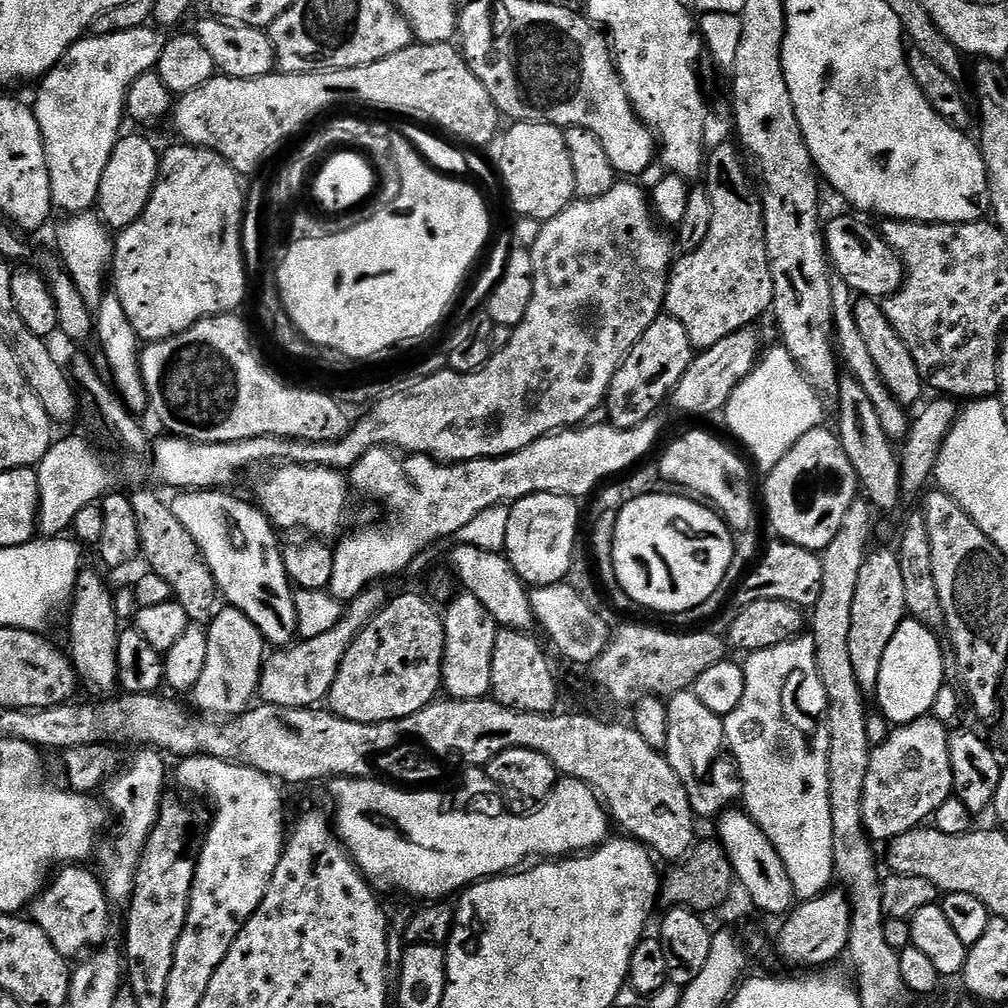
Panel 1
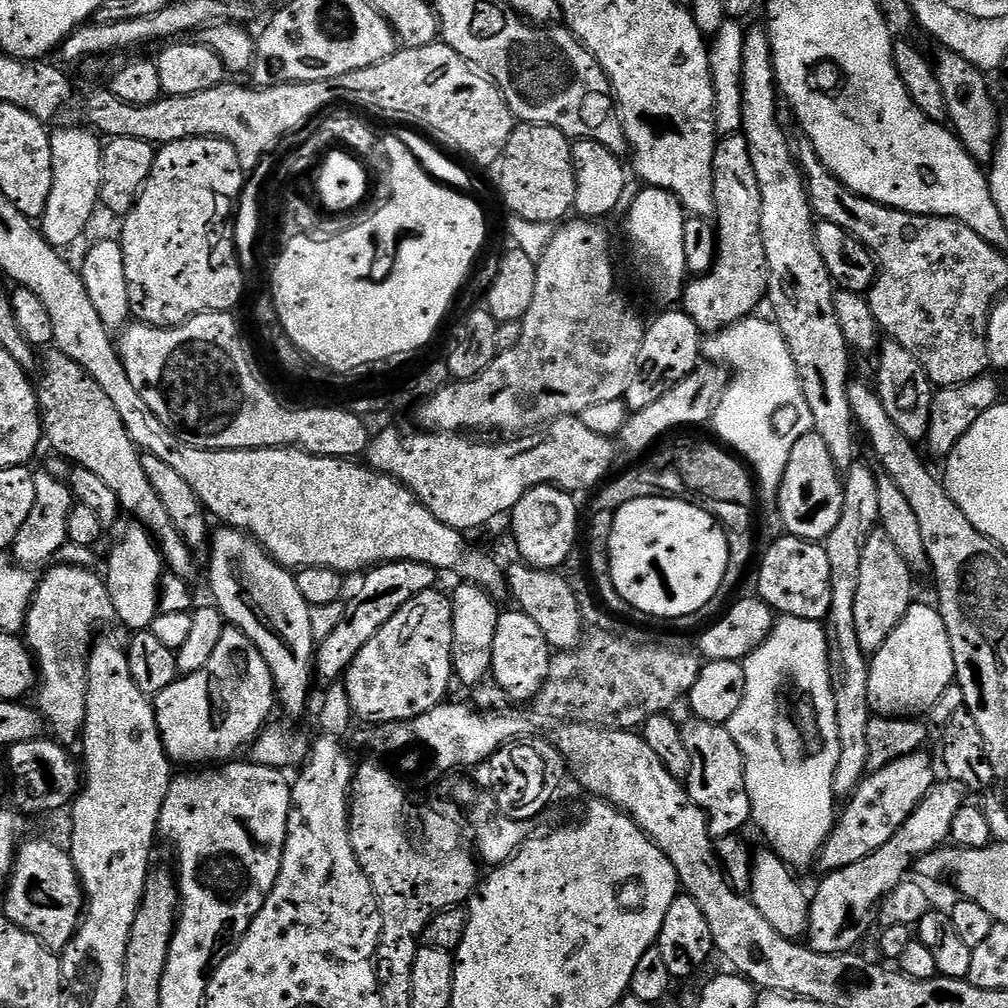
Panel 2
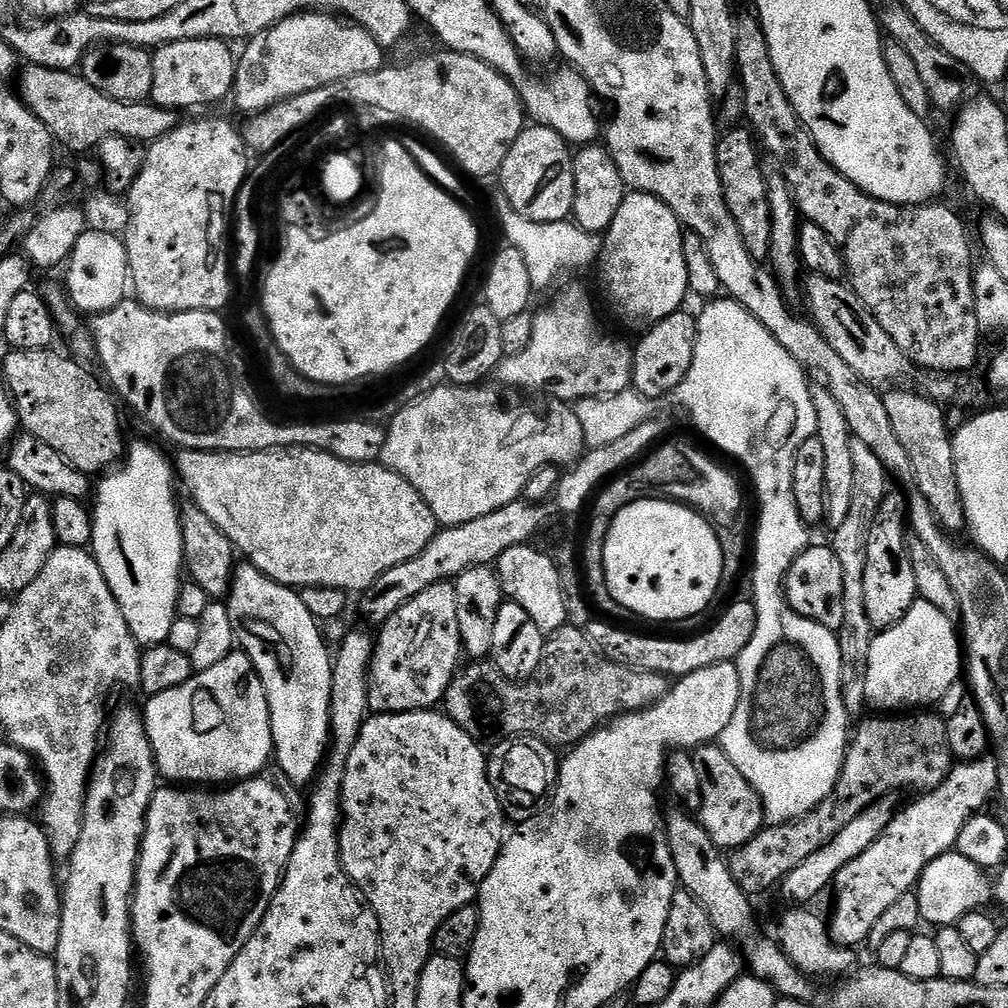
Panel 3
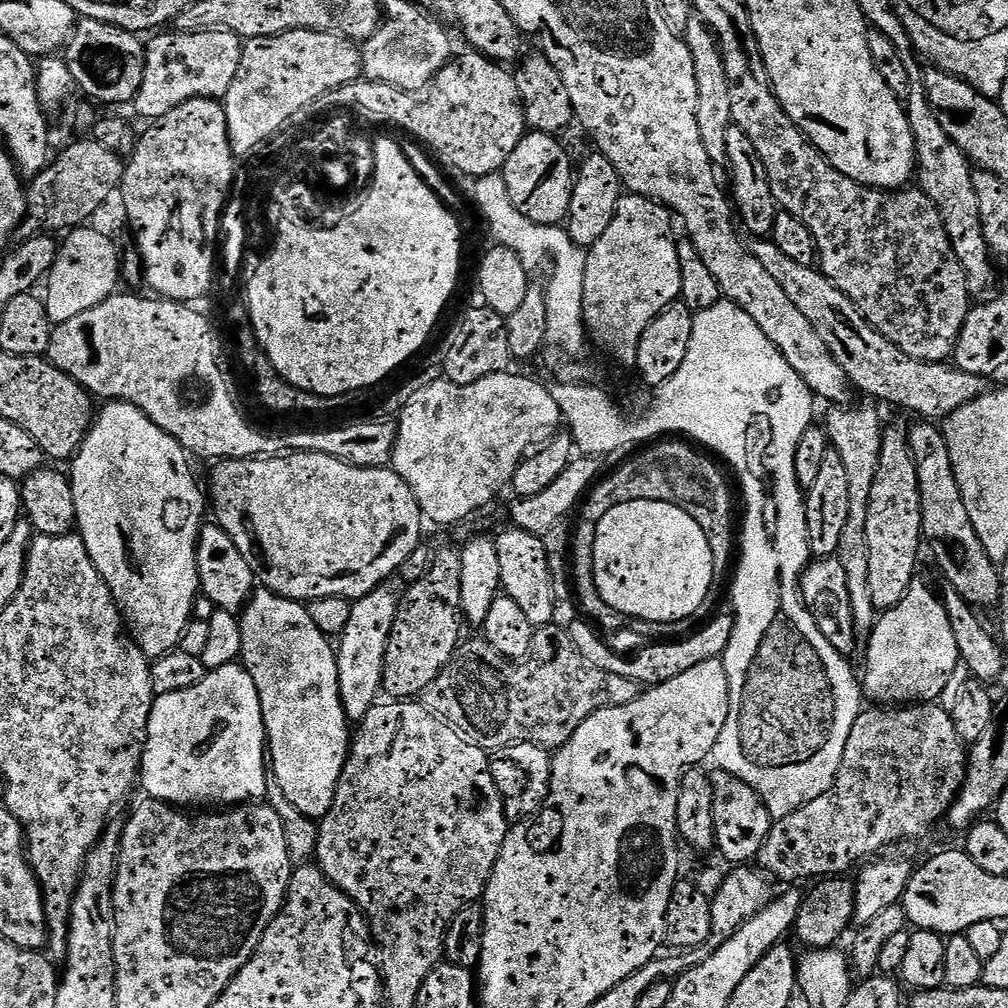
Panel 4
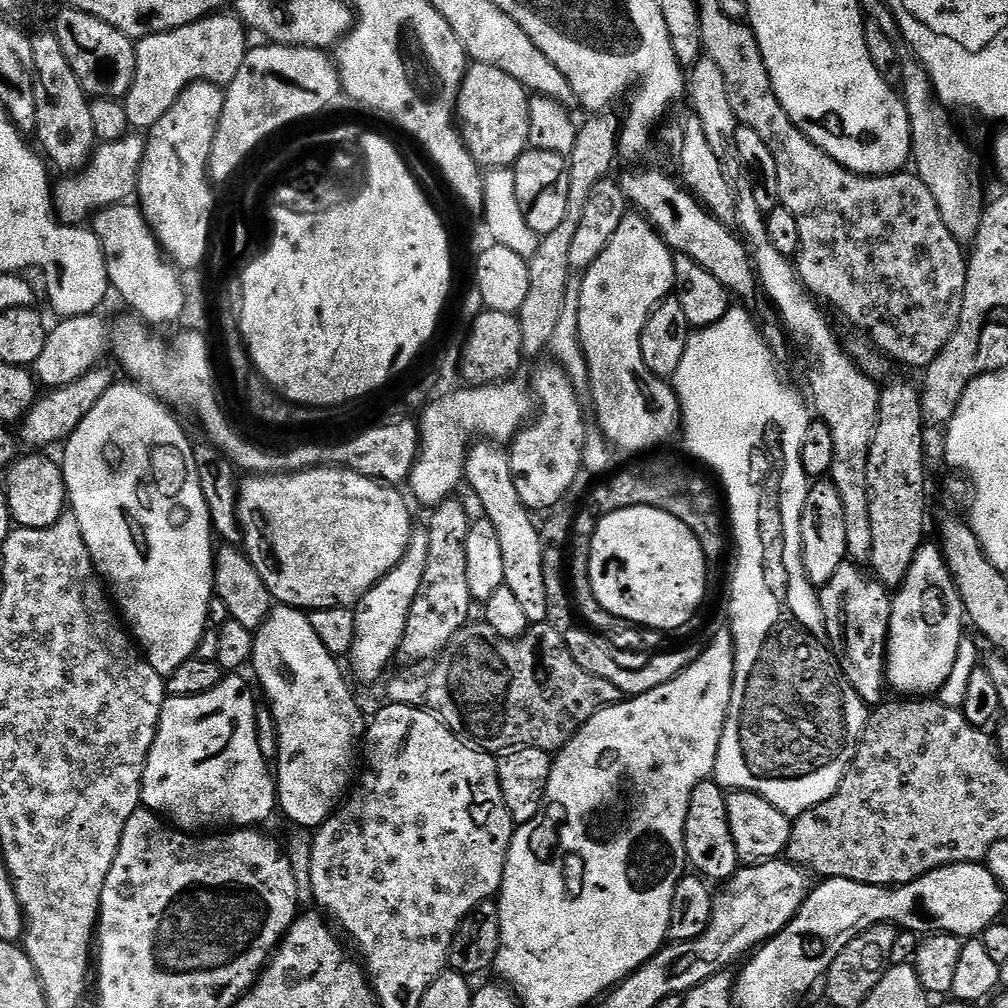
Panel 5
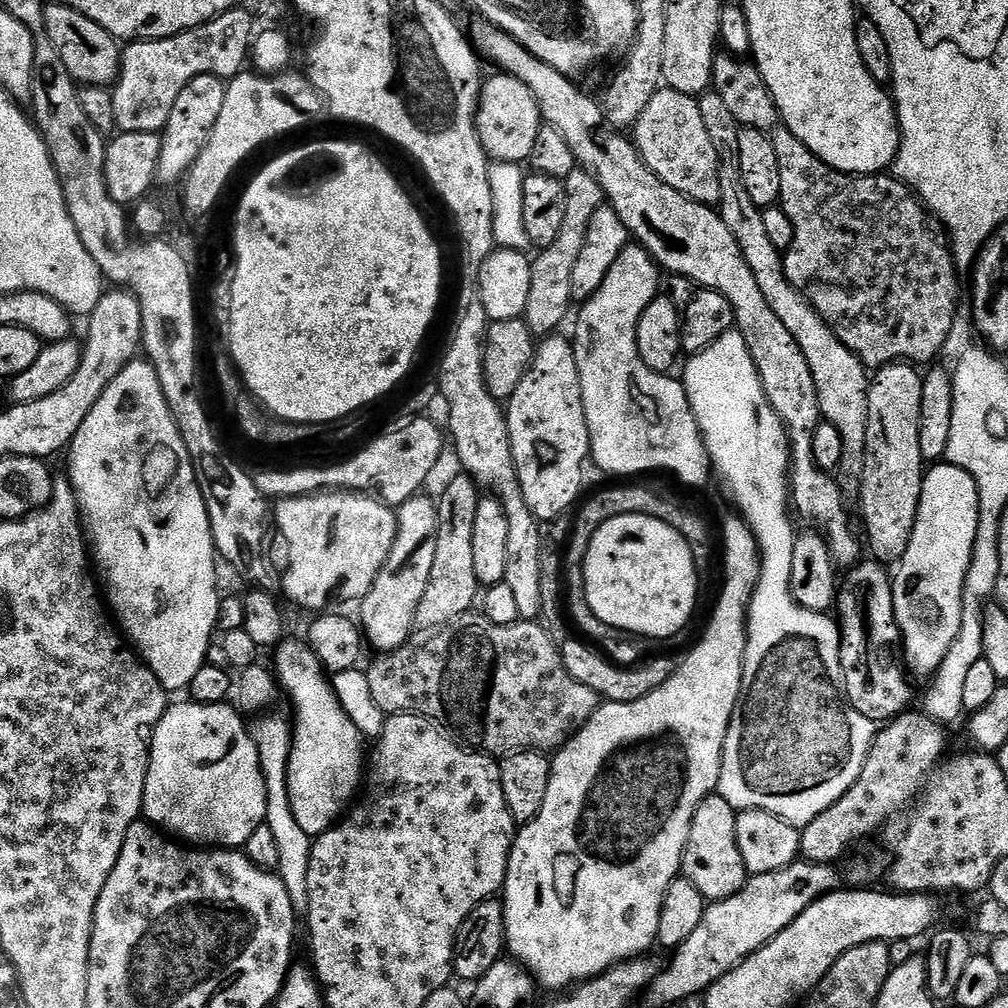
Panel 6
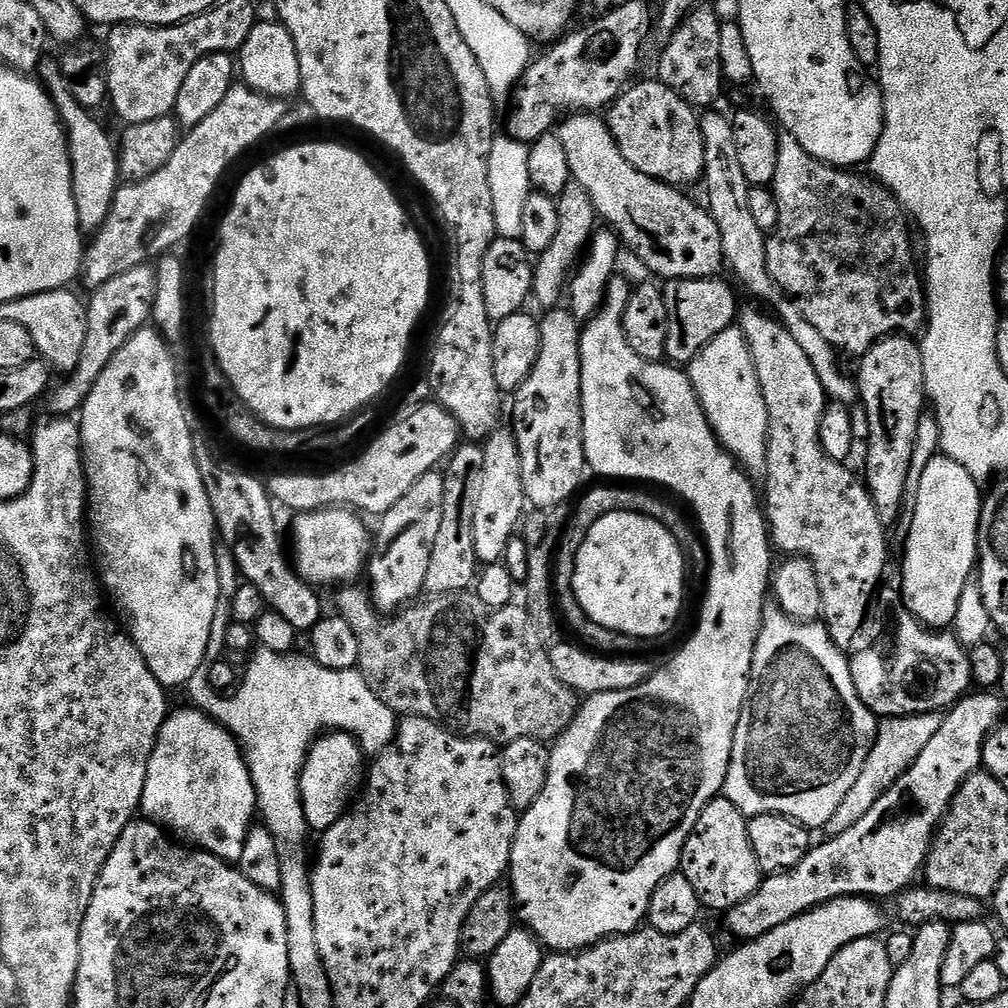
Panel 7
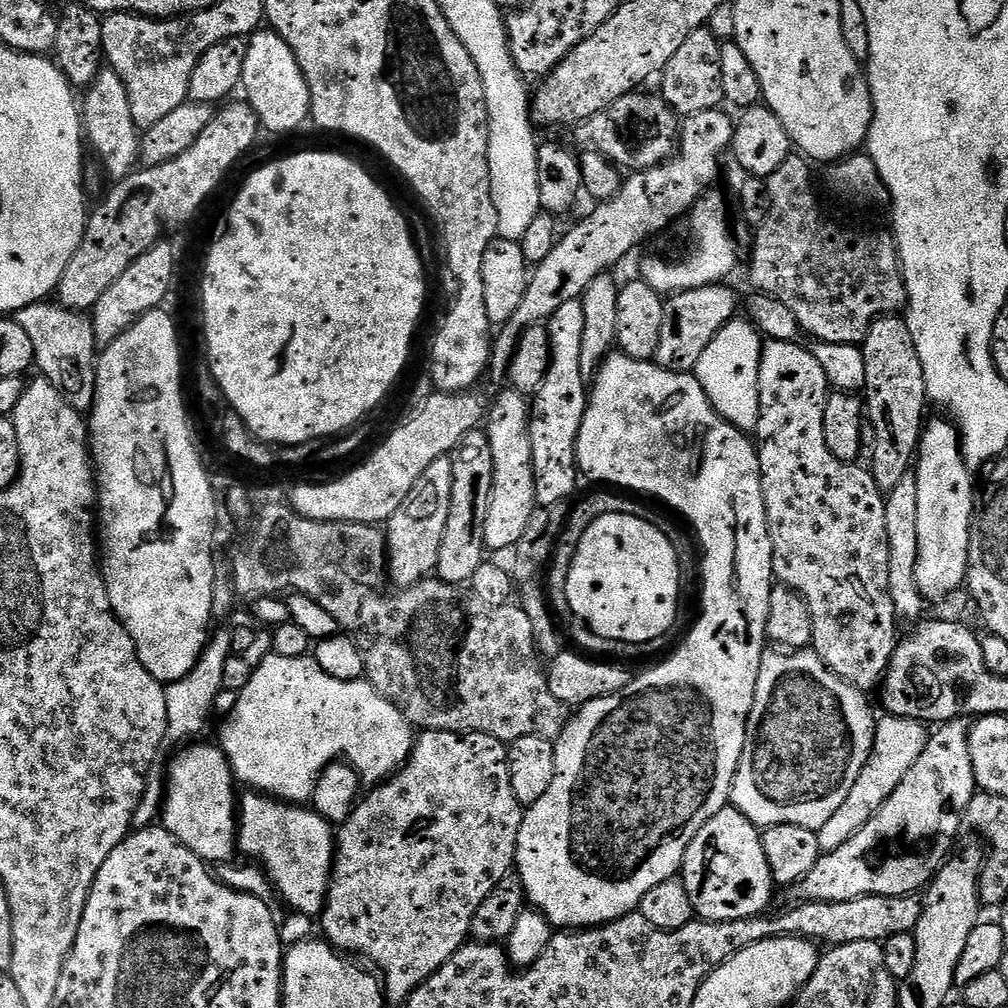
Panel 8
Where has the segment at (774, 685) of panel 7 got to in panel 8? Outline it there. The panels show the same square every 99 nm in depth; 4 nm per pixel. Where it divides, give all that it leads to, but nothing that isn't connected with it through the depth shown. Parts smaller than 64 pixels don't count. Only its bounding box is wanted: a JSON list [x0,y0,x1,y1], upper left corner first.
[730,650,876,830]

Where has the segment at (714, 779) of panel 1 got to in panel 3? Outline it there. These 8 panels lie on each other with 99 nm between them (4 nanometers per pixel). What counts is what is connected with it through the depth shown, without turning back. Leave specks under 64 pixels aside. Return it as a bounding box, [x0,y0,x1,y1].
[691,743,766,850]

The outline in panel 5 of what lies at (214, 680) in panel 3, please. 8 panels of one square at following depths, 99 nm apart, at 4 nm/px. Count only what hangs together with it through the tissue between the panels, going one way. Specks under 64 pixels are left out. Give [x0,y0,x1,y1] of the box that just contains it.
[143,674,278,834]

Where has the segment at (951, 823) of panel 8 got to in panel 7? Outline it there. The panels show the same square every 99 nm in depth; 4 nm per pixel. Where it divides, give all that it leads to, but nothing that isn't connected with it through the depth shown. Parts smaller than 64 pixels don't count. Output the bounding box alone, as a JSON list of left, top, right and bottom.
[726,690,1006,941]

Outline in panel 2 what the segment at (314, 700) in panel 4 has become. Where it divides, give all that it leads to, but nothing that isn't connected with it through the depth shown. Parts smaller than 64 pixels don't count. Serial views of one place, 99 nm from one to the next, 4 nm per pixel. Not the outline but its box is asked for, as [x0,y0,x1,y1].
[208,526,314,716]

